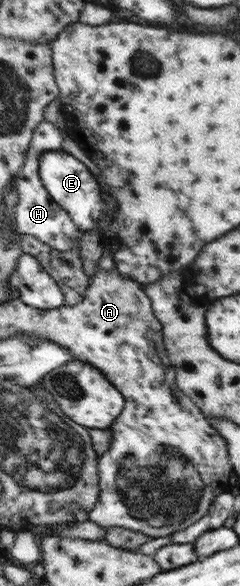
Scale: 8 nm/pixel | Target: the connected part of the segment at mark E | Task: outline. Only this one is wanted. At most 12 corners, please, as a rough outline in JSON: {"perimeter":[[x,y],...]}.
{"perimeter":[[45,151],[40,175],[83,233],[104,210],[99,185],[80,159]]}

